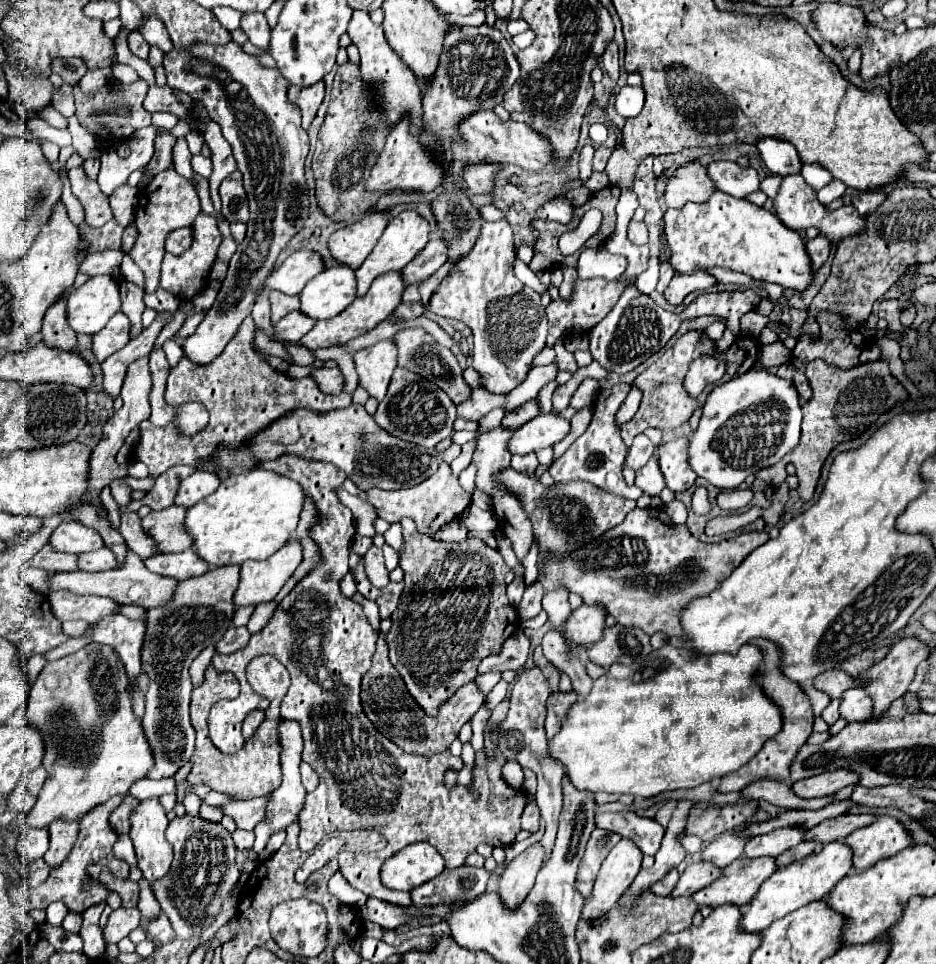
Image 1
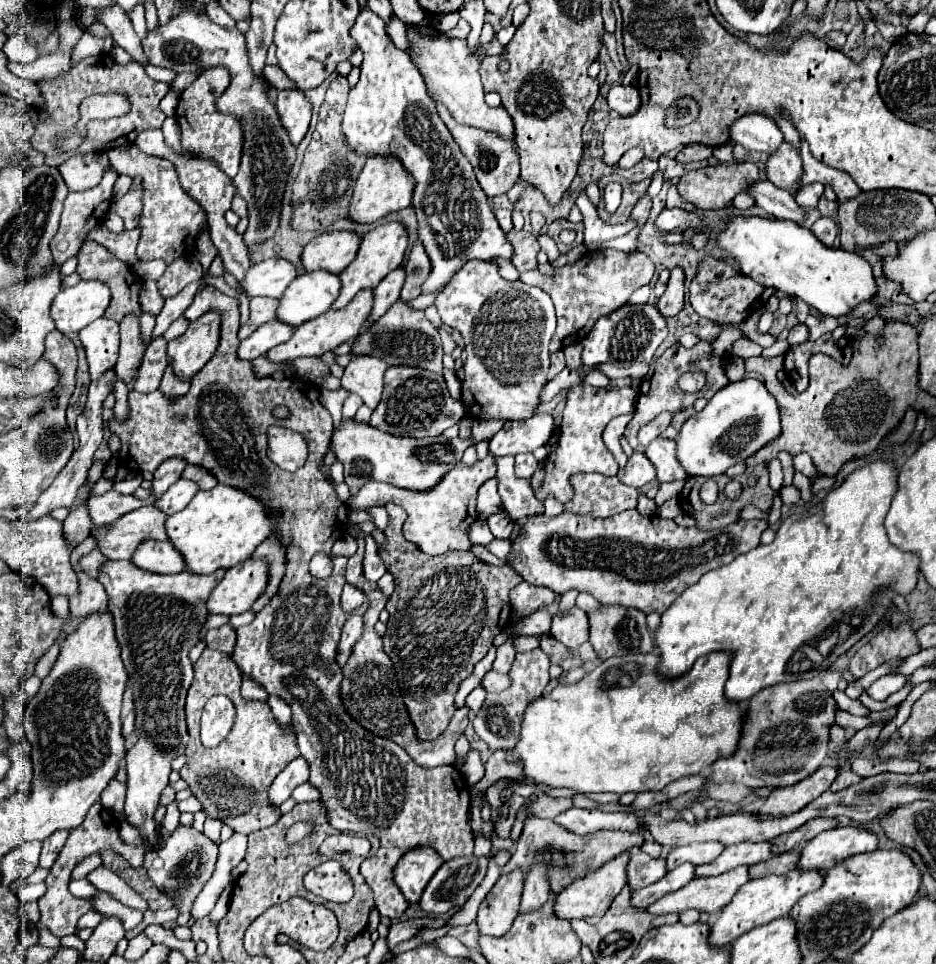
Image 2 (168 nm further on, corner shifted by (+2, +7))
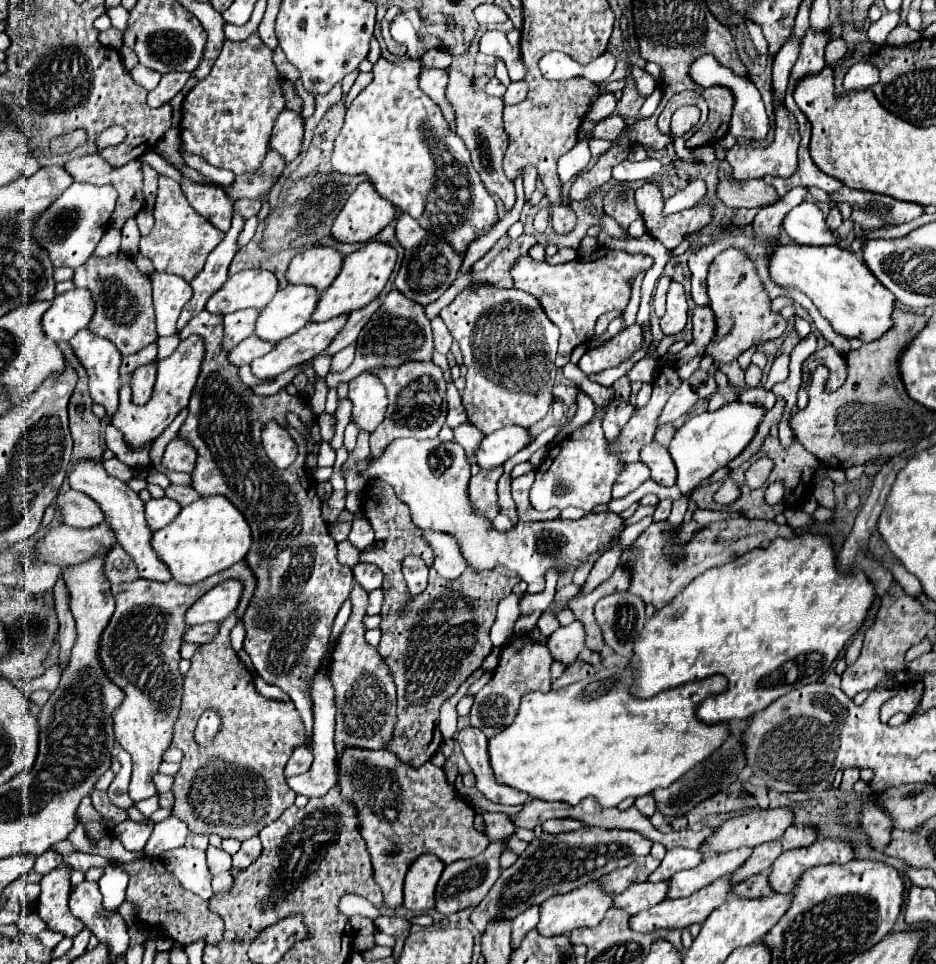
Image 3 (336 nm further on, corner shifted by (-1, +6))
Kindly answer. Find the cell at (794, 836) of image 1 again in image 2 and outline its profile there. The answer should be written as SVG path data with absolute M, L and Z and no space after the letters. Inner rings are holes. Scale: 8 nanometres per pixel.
M740 842L736 846L726 846L726 850L714 862L696 866L696 876L714 876L736 866L752 866L768 858L772 858L772 842Z

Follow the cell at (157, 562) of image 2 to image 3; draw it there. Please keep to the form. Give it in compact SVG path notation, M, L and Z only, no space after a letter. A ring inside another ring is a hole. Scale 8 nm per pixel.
M79 459L73 463L73 469L69 473L69 487L75 491L81 491L89 495L95 503L99 503L101 511L105 513L105 523L111 525L117 541L123 545L123 549L133 557L139 569L139 577L147 581L171 581L169 569L157 559L155 551L151 549L151 529L145 523L145 503L139 499L135 491L127 487L127 483L111 477L105 473L101 461L93 459Z

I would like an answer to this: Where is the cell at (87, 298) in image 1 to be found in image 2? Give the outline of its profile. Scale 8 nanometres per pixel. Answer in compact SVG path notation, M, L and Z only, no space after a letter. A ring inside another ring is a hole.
M82 280L72 288L62 288L52 302L52 318L62 334L80 332L100 318L110 304L110 290L102 282Z

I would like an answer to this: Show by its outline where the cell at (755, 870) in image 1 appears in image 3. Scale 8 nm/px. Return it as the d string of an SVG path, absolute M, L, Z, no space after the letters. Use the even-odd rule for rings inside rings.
M721 877L721 879L713 881L711 885L699 889L697 893L693 893L689 897L663 901L663 903L655 905L655 907L651 907L643 913L637 913L637 915L629 917L629 927L637 933L651 933L651 931L657 931L657 929L685 929L693 923L703 923L709 917L709 913L727 899L729 893L731 893L731 883L729 883L727 877Z

